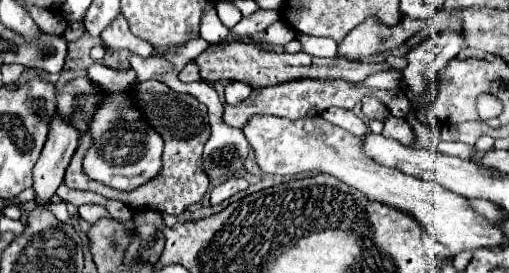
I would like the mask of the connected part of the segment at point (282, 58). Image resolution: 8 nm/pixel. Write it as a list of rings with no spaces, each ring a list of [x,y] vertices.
[[[228,42],[228,44],[218,44],[218,46],[208,46],[198,58],[200,66],[200,76],[206,80],[236,80],[236,82],[246,82],[252,88],[266,88],[266,86],[276,86],[284,82],[294,82],[294,80],[344,80],[344,82],[360,82],[366,80],[374,72],[390,72],[394,70],[392,64],[388,62],[350,62],[346,58],[316,58],[306,52],[272,52],[272,50],[262,50],[256,44],[244,44],[244,42]]]

